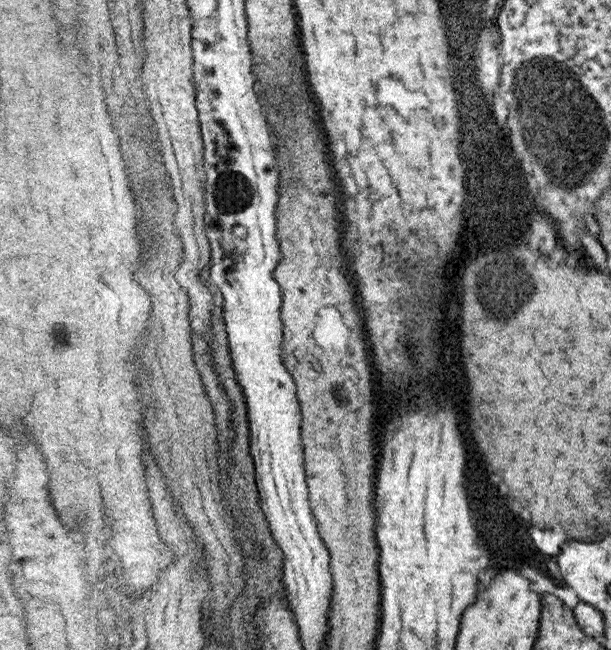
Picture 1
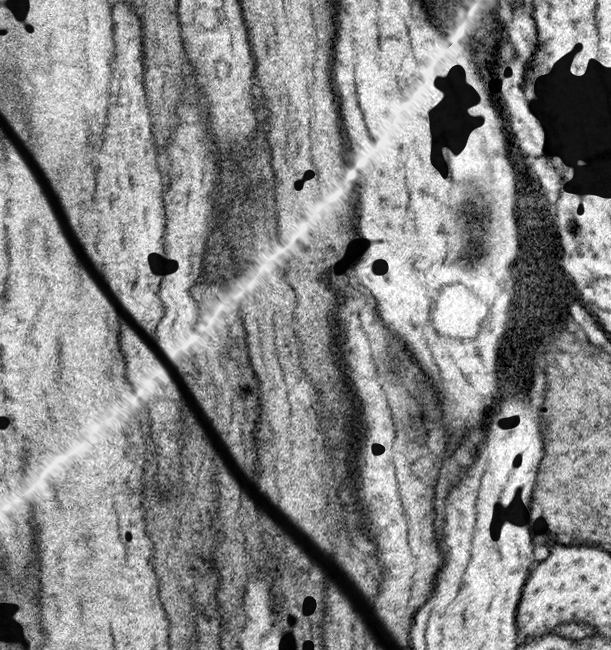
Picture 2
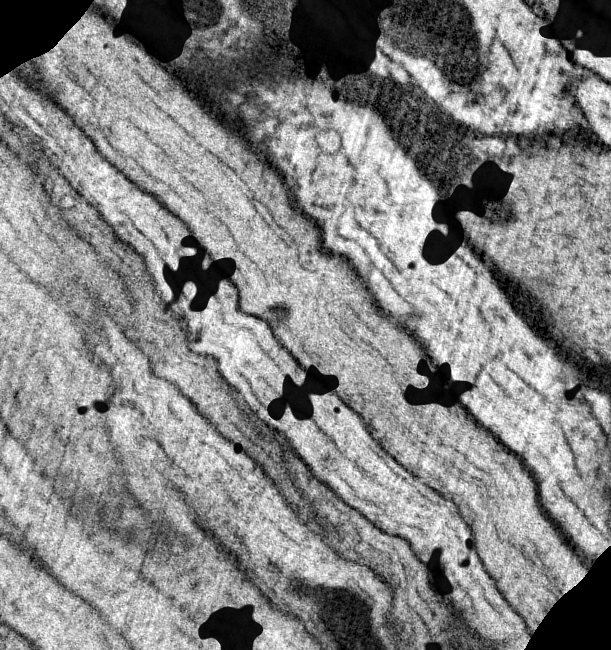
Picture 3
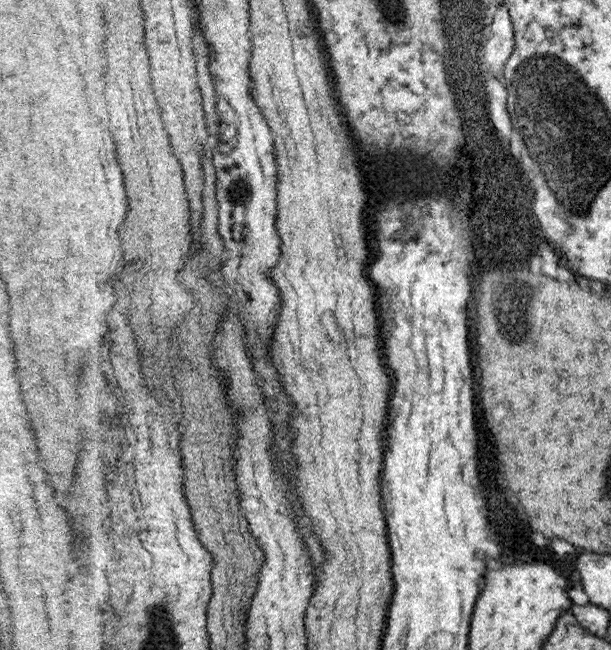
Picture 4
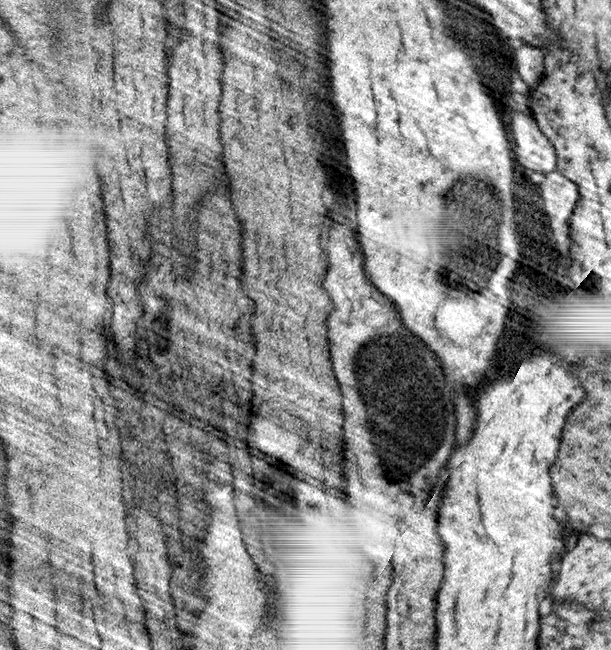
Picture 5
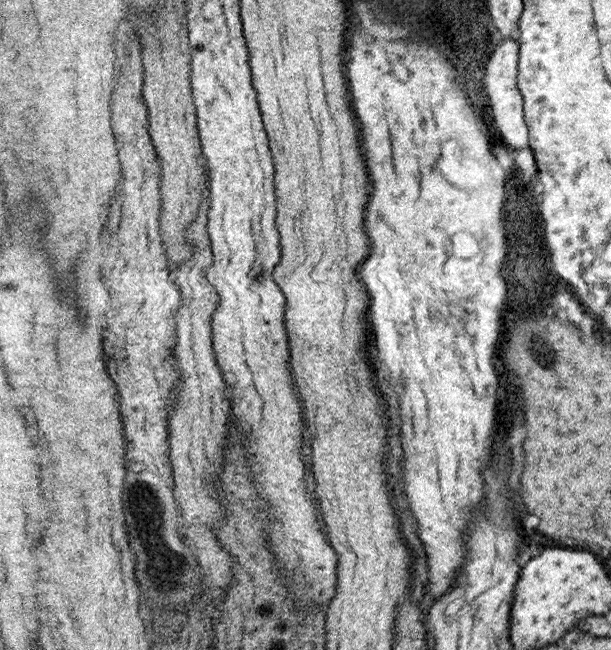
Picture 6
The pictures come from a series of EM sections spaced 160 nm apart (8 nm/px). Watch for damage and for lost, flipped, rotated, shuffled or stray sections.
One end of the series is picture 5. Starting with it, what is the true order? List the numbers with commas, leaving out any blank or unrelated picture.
5, 2, 6, 3, 4, 1

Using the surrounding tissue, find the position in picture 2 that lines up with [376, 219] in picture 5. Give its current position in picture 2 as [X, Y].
[382, 209]

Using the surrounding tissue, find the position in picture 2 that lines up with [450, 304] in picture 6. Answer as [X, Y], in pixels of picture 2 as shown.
[449, 303]

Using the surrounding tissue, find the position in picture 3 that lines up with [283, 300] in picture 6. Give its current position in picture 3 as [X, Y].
[273, 318]

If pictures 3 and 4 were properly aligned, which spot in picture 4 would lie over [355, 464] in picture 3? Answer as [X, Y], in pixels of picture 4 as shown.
[265, 467]

